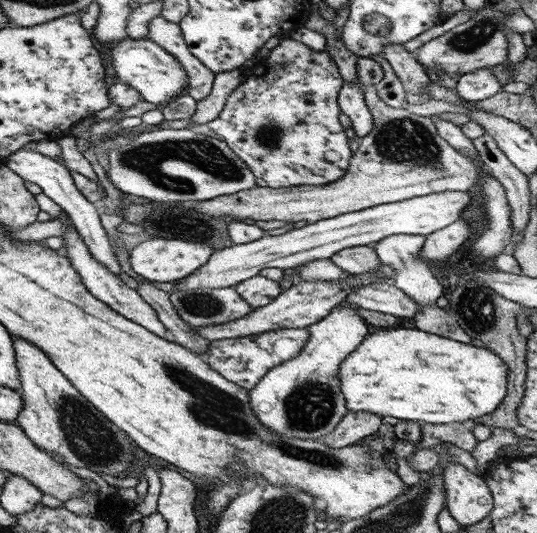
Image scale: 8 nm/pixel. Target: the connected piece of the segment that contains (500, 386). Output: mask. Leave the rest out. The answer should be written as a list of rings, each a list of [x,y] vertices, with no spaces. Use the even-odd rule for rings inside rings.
[[[390,328],[371,331],[338,368],[340,391],[348,411],[368,411],[380,417],[420,423],[454,423],[492,413],[508,390],[508,365],[494,351],[460,343],[416,328]]]

